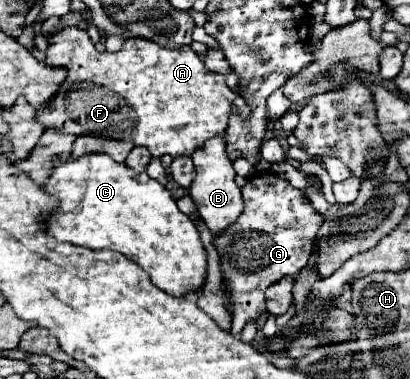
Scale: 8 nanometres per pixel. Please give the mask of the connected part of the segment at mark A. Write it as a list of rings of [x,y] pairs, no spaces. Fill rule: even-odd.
[[[65,27],[47,35],[47,41],[45,63],[65,67],[67,79],[105,85],[123,97],[127,105],[141,105],[141,111],[137,111],[139,125],[131,131],[131,141],[147,147],[153,157],[165,153],[171,157],[191,155],[207,139],[227,129],[231,105],[237,105],[243,117],[249,115],[247,103],[227,87],[223,75],[207,71],[201,57],[191,47],[165,49],[147,39],[125,39],[121,51],[99,53],[87,31],[79,27]]]

